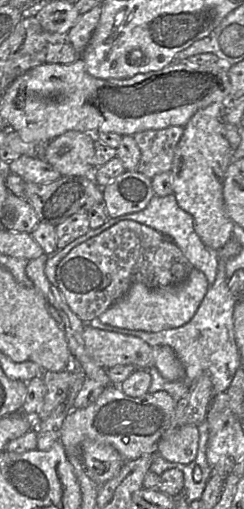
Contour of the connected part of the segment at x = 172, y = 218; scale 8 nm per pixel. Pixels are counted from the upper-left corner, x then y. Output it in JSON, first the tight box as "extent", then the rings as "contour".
{"extent":[110,194,218,285],"contour":[[[173,194],[163,197],[155,195],[144,210],[111,218],[111,220],[114,220],[114,223],[112,223],[110,227],[120,221],[129,220],[148,226],[164,236],[167,236],[181,249],[193,267],[204,273],[208,284],[211,285],[214,283],[218,269],[217,252],[204,245],[194,229],[193,217],[178,205]]]}

